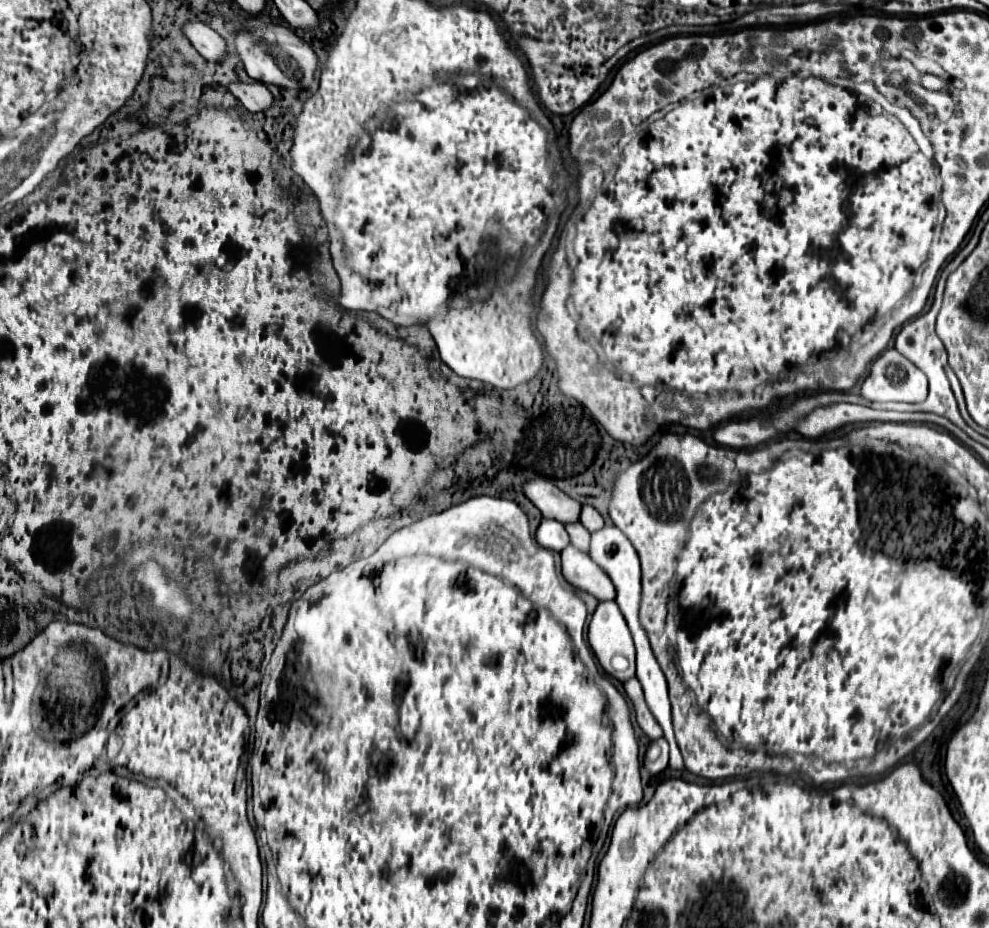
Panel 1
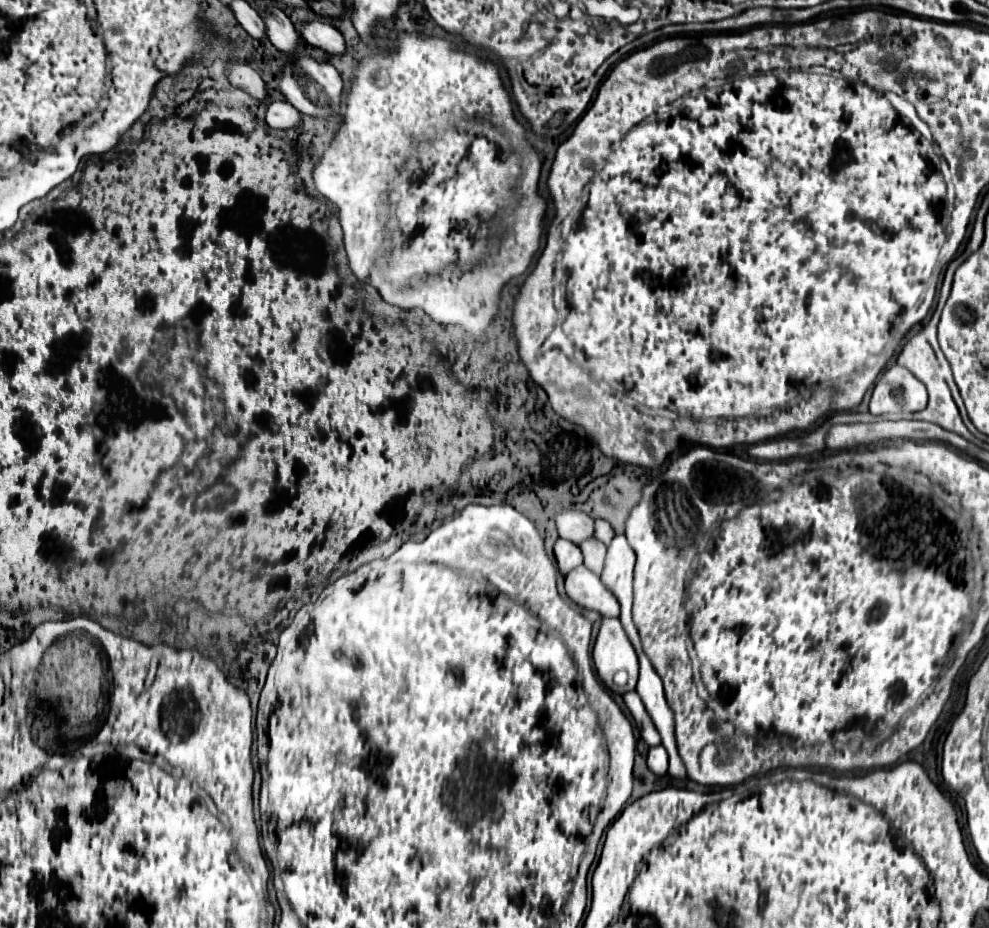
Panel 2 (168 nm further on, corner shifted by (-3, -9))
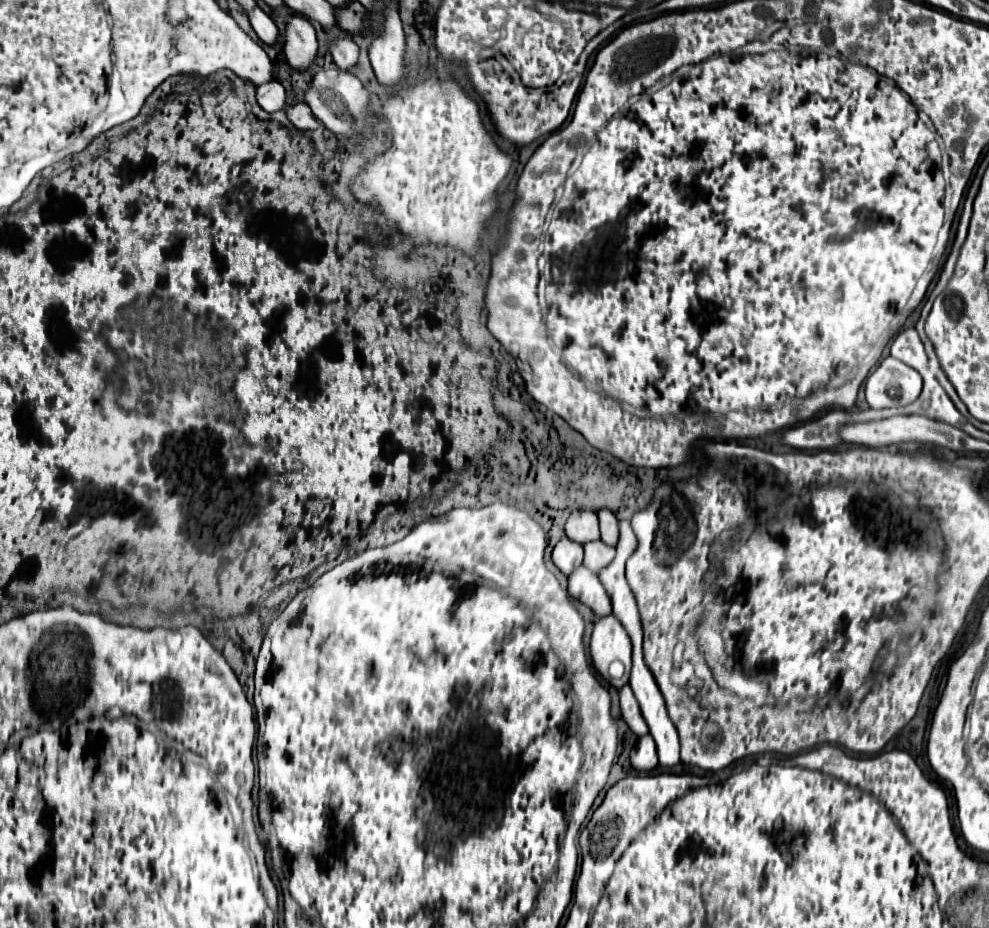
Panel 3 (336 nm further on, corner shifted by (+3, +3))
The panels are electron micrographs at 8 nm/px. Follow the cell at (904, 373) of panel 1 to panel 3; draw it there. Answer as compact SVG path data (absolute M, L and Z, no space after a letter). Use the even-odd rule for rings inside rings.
M888 356L868 374L864 390L870 408L898 408L920 396L922 378L910 366Z

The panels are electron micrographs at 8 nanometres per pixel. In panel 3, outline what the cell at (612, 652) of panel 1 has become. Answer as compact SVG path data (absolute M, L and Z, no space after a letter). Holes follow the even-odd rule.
M612 614L596 620L590 638L590 656L597 673L610 685L622 688L628 684L632 667L632 644L626 630Z

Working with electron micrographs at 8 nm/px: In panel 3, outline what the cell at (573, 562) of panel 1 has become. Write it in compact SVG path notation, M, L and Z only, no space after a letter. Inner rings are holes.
M584 566L574 570L574 574L568 578L568 594L586 604L596 614L596 618L612 614L612 604L604 592L602 582Z

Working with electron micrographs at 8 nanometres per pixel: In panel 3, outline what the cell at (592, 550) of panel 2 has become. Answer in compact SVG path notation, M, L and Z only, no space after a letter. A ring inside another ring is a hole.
M602 540L584 544L584 566L598 574L602 568L606 568L616 556L616 550L612 546L606 546Z

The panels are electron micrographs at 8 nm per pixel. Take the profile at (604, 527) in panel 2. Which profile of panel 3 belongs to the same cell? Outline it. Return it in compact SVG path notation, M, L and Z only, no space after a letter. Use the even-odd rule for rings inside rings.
M600 510L598 518L600 518L602 542L606 542L608 546L616 546L618 544L618 520L616 520L616 516L610 510Z

